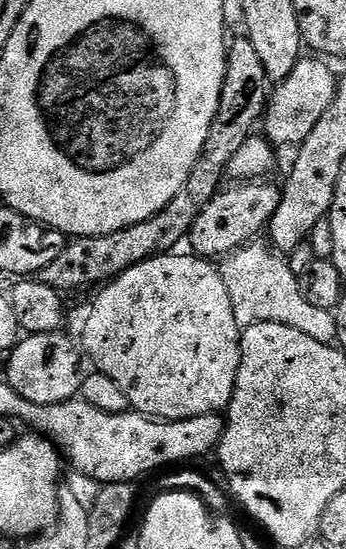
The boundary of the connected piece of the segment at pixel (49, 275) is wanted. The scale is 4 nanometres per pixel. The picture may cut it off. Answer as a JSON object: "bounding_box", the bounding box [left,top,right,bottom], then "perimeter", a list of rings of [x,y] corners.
{"bounding_box":[40,35,272,295],"perimeter":[[[239,35],[235,41],[233,38],[226,50],[220,107],[216,111],[216,119],[212,119],[208,139],[204,139],[204,151],[200,151],[200,159],[196,159],[196,167],[192,167],[184,188],[163,207],[162,212],[140,223],[108,235],[73,238],[64,251],[60,251],[60,255],[56,255],[56,259],[42,269],[40,280],[59,293],[69,295],[73,289],[88,289],[92,285],[101,287],[149,257],[161,257],[177,250],[174,248],[189,238],[200,211],[204,211],[204,207],[208,207],[211,199],[223,188],[222,176],[227,176],[232,159],[236,159],[236,151],[244,147],[246,140],[257,130],[254,129],[257,125],[259,128],[271,92],[272,82],[249,37]]]}

